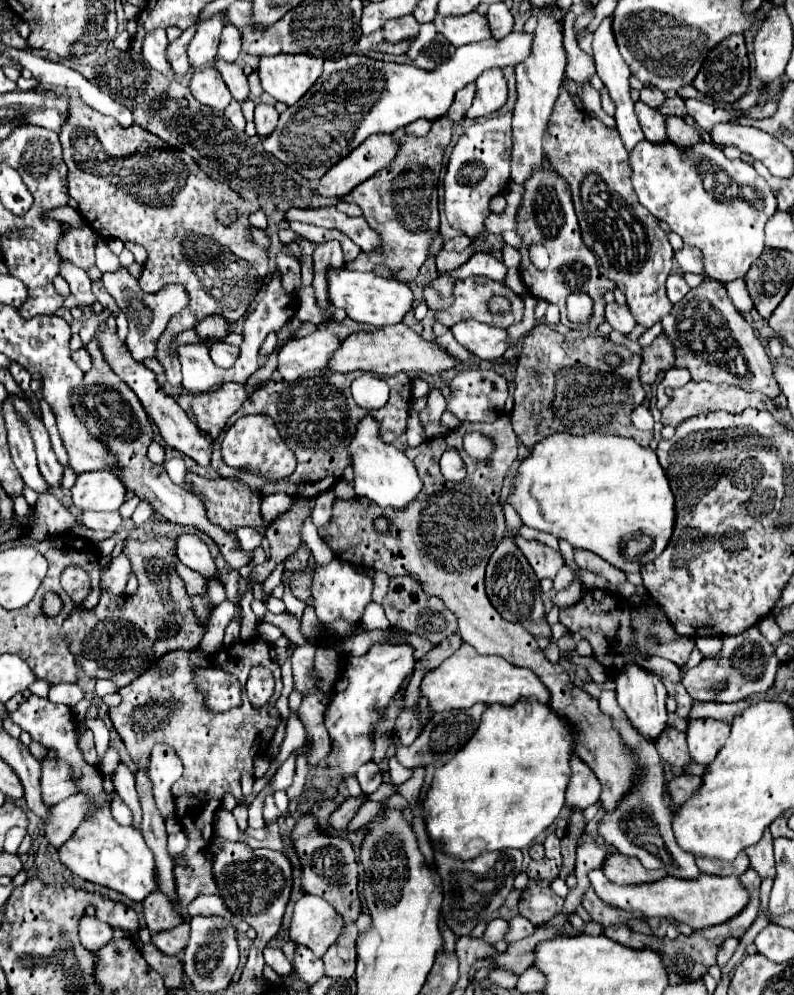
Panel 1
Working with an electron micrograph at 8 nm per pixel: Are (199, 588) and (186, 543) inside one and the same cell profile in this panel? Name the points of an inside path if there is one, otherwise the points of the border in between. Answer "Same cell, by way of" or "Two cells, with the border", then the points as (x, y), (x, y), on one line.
Two cells, with the border (175, 558), (178, 558), (185, 566), (188, 566), (191, 570), (198, 572), (207, 579)

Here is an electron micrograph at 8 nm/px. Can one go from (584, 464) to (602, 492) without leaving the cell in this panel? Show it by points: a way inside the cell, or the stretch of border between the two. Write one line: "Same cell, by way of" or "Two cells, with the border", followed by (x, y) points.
Same cell, by way of (592, 484)

